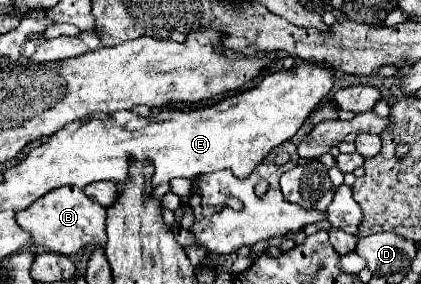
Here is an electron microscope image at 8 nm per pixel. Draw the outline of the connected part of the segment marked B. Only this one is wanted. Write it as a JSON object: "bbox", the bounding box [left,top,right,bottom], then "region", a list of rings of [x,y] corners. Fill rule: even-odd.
{"bbox":[16,186,106,254],"region":[[[62,186],[54,192],[48,192],[46,196],[30,204],[26,210],[20,210],[16,214],[18,226],[30,232],[34,244],[38,244],[42,250],[58,254],[76,254],[86,246],[104,246],[104,218],[106,210],[98,202],[90,200],[84,190],[78,190],[74,186]]]}

